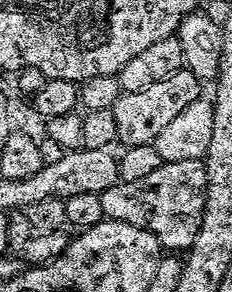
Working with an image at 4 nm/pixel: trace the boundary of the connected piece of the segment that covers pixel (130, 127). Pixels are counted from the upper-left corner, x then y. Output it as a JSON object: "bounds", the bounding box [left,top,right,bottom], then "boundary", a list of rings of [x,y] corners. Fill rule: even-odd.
{"bounds":[111,67,201,147],"boundary":[[[181,67],[166,75],[166,79],[158,79],[158,83],[142,87],[142,91],[121,92],[120,98],[111,107],[116,120],[116,141],[124,147],[153,144],[158,131],[162,131],[162,127],[166,127],[166,123],[170,123],[178,111],[186,111],[190,103],[201,100],[200,85],[201,78],[186,67]]]}

